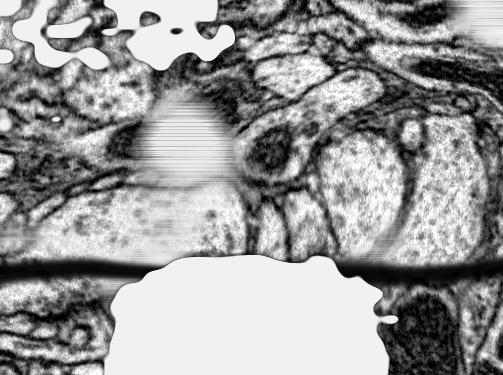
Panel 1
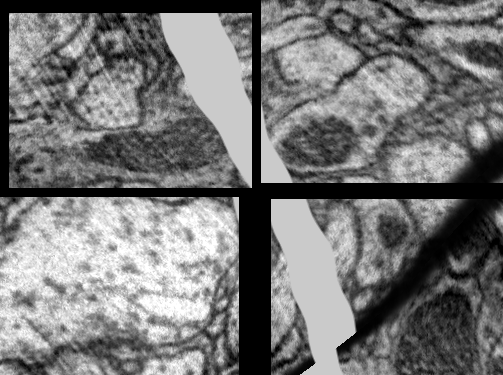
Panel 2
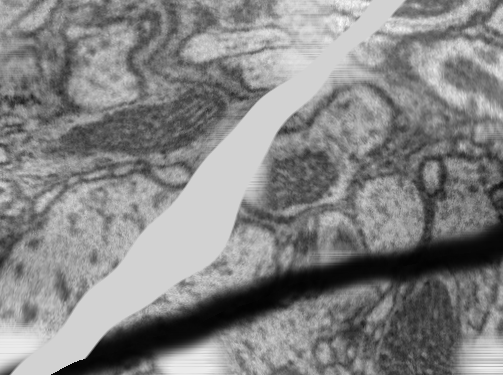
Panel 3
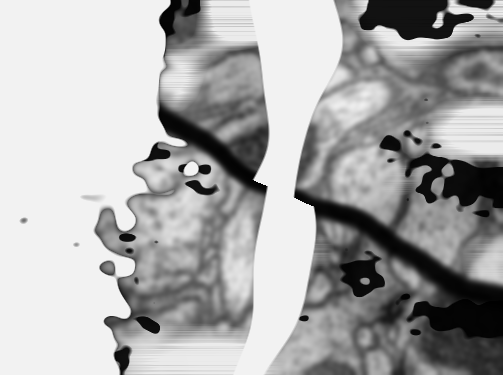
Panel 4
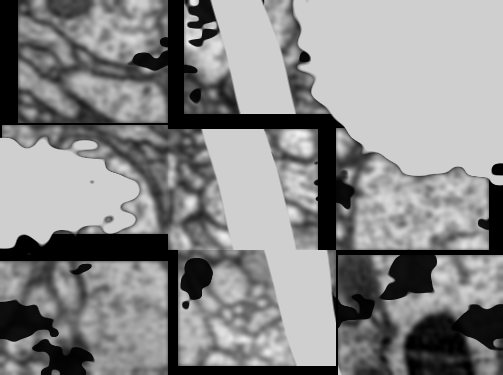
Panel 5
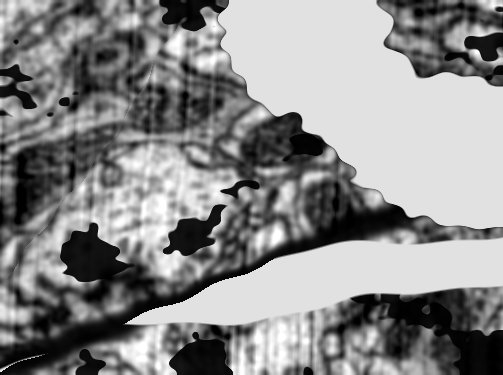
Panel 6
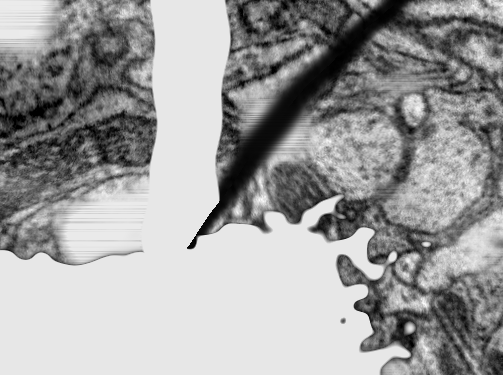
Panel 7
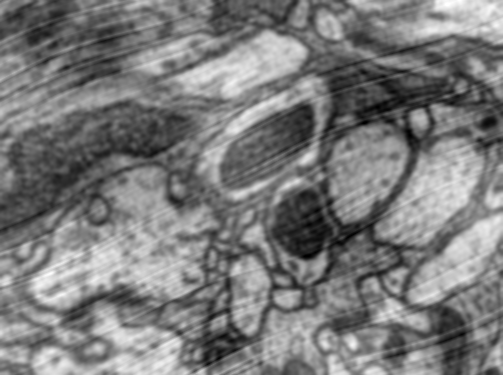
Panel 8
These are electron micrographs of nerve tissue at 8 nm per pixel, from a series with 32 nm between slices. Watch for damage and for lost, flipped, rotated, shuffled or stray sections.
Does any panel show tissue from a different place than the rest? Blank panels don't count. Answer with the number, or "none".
5

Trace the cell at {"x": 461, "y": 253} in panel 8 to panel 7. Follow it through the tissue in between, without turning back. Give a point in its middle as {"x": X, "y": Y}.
{"x": 482, "y": 243}

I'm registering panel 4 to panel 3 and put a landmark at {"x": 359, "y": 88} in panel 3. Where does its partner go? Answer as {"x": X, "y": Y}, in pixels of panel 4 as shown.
{"x": 378, "y": 79}

